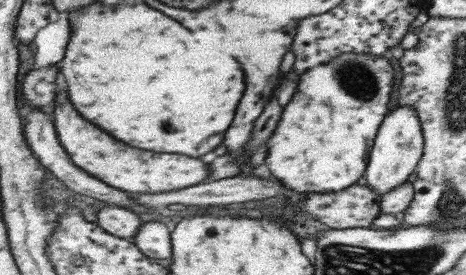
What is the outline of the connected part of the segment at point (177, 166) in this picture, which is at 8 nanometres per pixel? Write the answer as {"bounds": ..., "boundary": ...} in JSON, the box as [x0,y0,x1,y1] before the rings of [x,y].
{"bounds":[53,91,207,193],"boundary":[[[63,91],[55,95],[53,103],[55,103],[53,123],[61,147],[79,169],[83,169],[91,177],[97,177],[109,187],[129,193],[161,193],[161,191],[173,191],[173,189],[183,189],[187,185],[195,185],[207,177],[207,165],[203,165],[199,159],[133,149],[113,139],[111,135],[103,133],[99,127],[91,125],[81,115],[77,115],[77,111],[71,107]]]}

